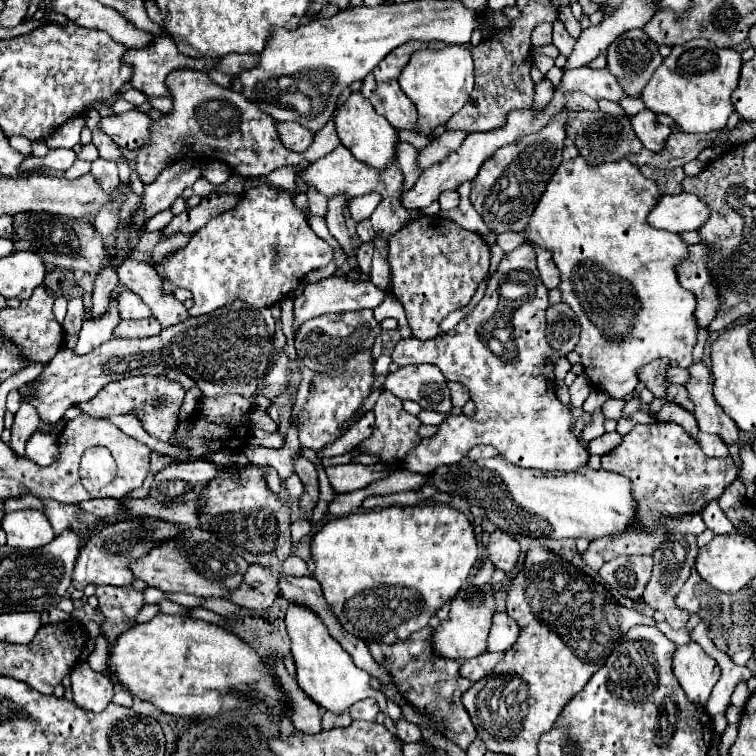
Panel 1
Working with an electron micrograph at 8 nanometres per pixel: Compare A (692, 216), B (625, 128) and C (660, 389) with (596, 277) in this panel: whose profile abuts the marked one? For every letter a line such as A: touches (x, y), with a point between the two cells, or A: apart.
A: touches (657, 227)
B: touches (600, 163)
C: touches (648, 362)

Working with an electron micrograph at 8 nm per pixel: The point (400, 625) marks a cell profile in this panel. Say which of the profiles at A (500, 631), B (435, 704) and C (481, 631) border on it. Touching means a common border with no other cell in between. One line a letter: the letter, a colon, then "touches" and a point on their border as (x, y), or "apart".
A: apart
B: touches (398, 640)
C: touches (461, 587)

